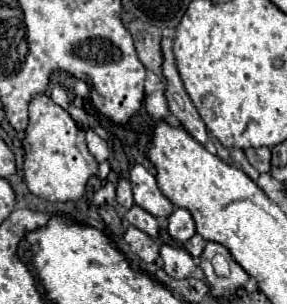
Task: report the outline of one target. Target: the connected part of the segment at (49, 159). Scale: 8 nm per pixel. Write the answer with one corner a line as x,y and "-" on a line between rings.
47,93
37,95
29,103
29,127
23,147
27,187
33,195
47,201
71,201
83,197
89,177
97,175
97,161
87,149
85,131
81,131
71,115
53,103

